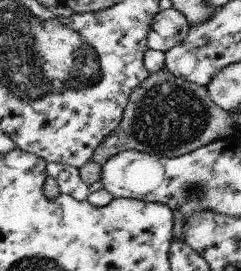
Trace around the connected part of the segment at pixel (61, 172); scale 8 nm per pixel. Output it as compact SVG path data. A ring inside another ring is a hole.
M46 162L45 171L46 175L57 183L59 193L67 194L77 201L85 200L90 194L87 190L88 186L79 177L78 168L59 162Z

